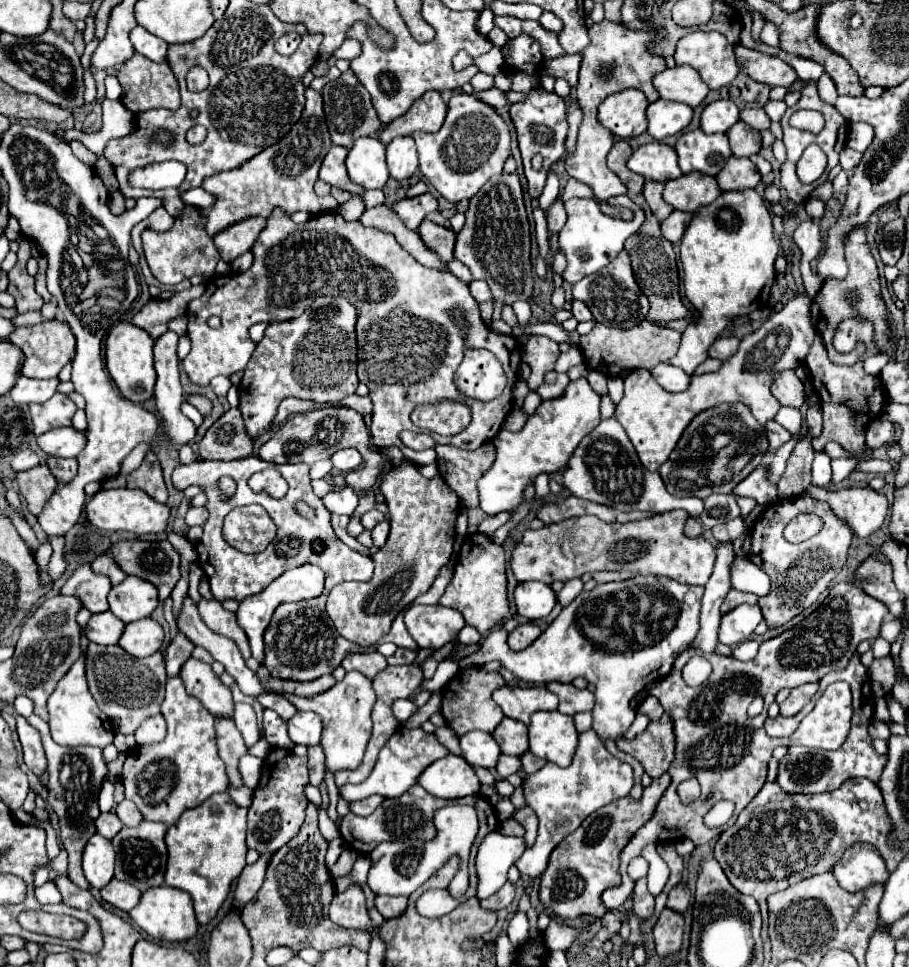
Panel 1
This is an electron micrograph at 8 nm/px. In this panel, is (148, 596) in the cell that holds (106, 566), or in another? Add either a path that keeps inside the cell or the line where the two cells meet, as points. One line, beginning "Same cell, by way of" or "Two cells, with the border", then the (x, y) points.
Two cells, with the border (113, 585), (121, 584), (126, 579), (127, 575)

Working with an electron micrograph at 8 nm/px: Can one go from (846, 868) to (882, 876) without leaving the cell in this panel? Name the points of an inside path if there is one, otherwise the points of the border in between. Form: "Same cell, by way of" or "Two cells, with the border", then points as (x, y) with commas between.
Same cell, by way of (864, 862)

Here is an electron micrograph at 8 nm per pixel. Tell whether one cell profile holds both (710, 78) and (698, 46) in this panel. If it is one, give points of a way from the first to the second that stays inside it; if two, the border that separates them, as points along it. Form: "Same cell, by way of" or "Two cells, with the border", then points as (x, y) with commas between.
Same cell, by way of (710, 62)

